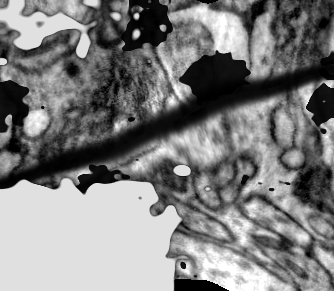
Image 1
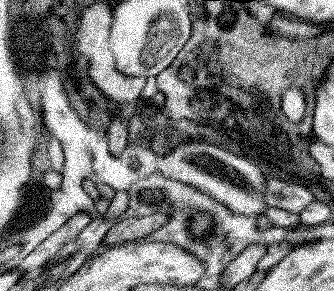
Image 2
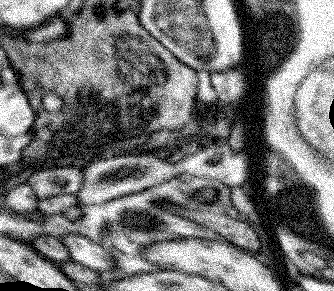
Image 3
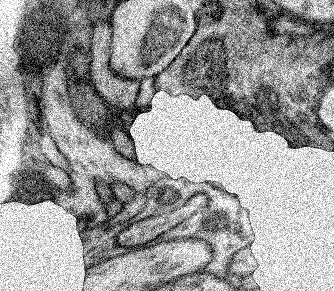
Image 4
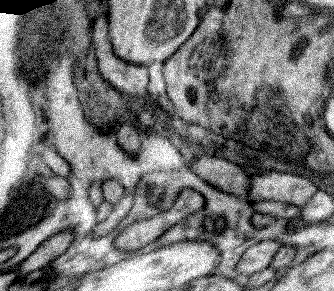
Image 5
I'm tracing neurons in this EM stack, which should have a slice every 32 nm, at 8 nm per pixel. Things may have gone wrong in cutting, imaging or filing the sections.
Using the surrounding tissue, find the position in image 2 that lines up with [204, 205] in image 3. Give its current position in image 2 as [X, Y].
[155, 204]

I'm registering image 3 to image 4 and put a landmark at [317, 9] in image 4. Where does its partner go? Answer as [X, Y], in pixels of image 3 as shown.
[25, 11]

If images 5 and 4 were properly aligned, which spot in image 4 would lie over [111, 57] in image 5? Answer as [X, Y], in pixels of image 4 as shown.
[106, 69]

